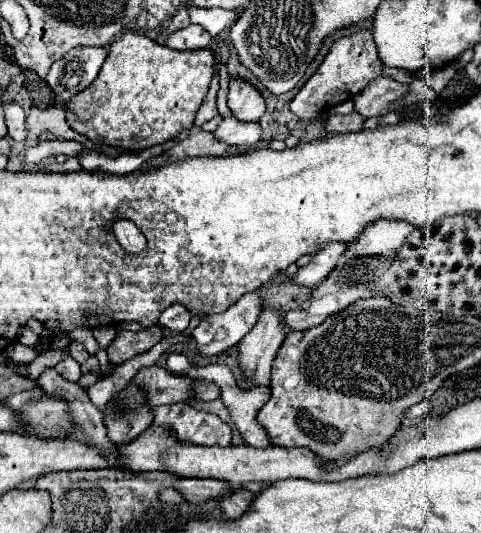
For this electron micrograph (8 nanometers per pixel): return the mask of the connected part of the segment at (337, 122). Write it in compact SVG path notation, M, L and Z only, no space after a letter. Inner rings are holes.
M354 111L350 115L330 115L324 119L326 133L356 133L362 129L364 119Z

